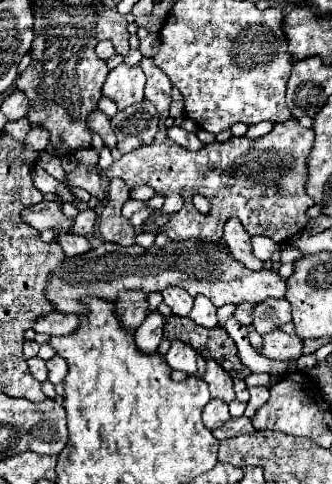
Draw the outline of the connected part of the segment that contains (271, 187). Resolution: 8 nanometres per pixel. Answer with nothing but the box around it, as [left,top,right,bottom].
[103,118,315,244]

